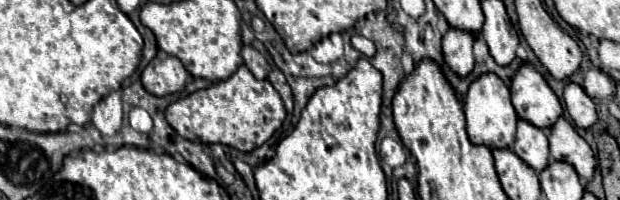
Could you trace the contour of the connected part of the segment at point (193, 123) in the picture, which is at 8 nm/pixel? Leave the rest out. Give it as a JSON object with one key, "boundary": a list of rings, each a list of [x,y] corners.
{"boundary":[[[241,65],[229,79],[171,103],[165,109],[165,119],[187,141],[199,141],[207,145],[221,143],[249,153],[261,147],[281,127],[285,119],[285,107],[279,93],[267,79],[255,79],[253,73]]]}

